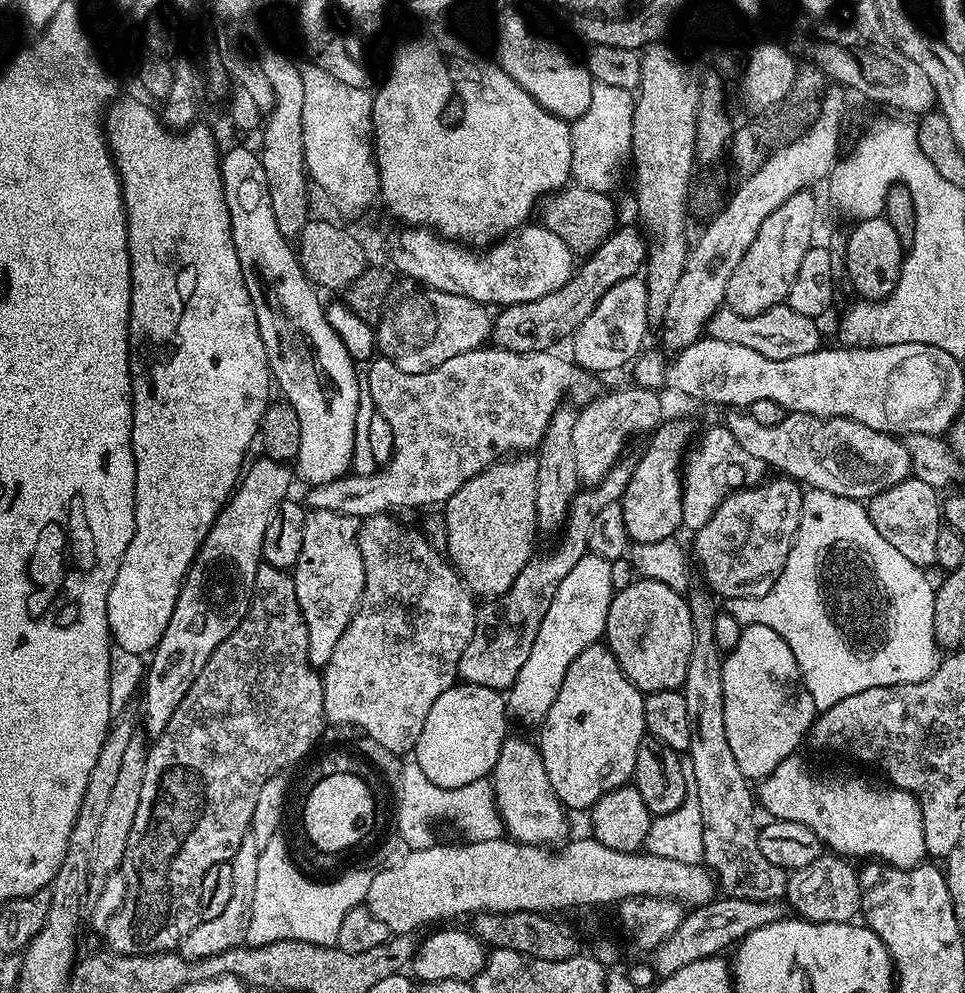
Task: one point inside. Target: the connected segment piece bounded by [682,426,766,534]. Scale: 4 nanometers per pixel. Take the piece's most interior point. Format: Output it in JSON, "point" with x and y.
{"point":[717,467]}

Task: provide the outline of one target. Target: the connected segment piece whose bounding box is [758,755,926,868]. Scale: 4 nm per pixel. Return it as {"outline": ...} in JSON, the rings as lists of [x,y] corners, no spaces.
{"outline":[[[799,755],[786,757],[765,780],[759,781],[758,804],[770,810],[776,820],[798,822],[809,827],[833,853],[845,858],[868,856],[864,858],[892,864],[895,868],[912,868],[925,859],[922,810],[920,803],[906,790],[883,783],[871,784],[860,776],[815,776],[800,759]]]}

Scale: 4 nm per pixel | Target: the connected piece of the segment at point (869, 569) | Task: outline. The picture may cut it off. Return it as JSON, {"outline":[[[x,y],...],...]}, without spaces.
{"outline":[[[808,488],[802,498],[802,514],[798,522],[798,534],[794,538],[790,558],[786,558],[786,566],[782,570],[782,574],[778,574],[778,582],[774,582],[774,586],[765,596],[759,596],[756,600],[727,601],[726,611],[743,626],[750,624],[770,626],[770,630],[778,630],[778,634],[782,634],[782,638],[786,638],[786,646],[790,646],[790,650],[794,650],[794,658],[800,667],[800,678],[804,689],[810,694],[816,709],[823,710],[842,702],[842,698],[850,698],[850,694],[858,694],[862,690],[870,690],[874,686],[909,684],[930,678],[930,674],[936,669],[942,656],[938,651],[934,634],[936,588],[928,581],[928,574],[925,569],[910,562],[910,558],[898,554],[898,550],[894,550],[894,546],[890,546],[890,542],[886,542],[886,538],[882,538],[882,534],[878,534],[874,522],[870,522],[867,507],[861,501],[842,498],[838,494],[830,494],[826,490]]]}

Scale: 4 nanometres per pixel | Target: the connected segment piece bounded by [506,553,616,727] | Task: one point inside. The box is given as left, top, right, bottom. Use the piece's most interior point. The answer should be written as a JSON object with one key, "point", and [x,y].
{"point":[576,619]}

